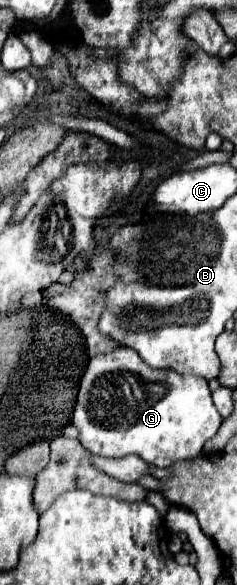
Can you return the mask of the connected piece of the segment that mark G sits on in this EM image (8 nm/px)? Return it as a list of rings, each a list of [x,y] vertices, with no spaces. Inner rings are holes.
[[[117,348],[91,358],[81,378],[71,420],[79,430],[79,442],[89,452],[107,458],[137,454],[157,468],[169,468],[175,460],[197,458],[203,444],[217,434],[221,422],[207,380],[151,368],[131,348]]]

